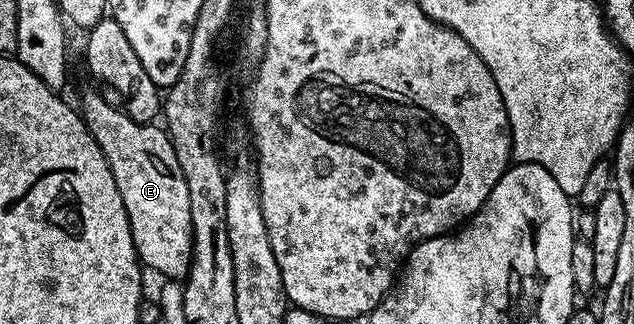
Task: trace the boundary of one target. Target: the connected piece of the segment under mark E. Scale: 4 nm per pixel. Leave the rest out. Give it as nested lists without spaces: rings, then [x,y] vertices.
[[[86,93],[80,104],[82,120],[96,139],[112,175],[116,179],[116,191],[124,199],[128,223],[132,231],[138,260],[147,270],[155,269],[162,279],[182,279],[190,272],[192,251],[192,210],[188,204],[188,183],[184,183],[184,171],[176,159],[174,145],[165,128],[145,121],[133,121],[117,104],[109,105],[98,93]]]

